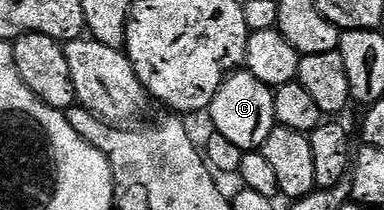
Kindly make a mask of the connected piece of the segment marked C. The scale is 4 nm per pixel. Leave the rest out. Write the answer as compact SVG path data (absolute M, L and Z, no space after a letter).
M239 69L220 85L216 97L210 102L209 115L217 135L232 141L232 145L237 145L243 153L261 151L264 141L268 141L276 125L274 91L268 85L264 85L260 77L252 77L250 71Z

